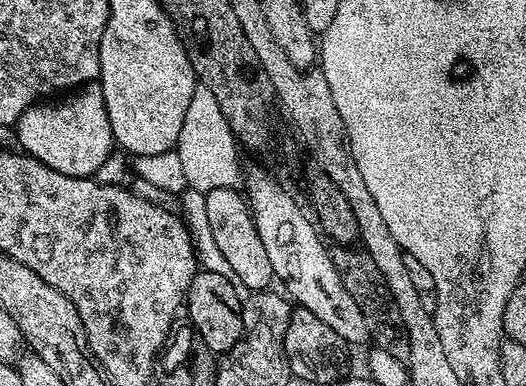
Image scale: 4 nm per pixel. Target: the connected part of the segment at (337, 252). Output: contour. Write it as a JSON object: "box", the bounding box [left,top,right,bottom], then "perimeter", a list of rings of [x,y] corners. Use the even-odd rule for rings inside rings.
{"box":[331,246,409,363],"perimeter":[[[335,246],[331,250],[331,259],[337,268],[337,276],[341,276],[341,284],[345,284],[349,296],[353,296],[357,303],[357,308],[361,308],[361,316],[365,316],[368,339],[376,347],[406,363],[409,356],[409,332],[405,332],[405,320],[401,320],[401,312],[397,312],[397,304],[385,284],[385,276],[381,276],[377,269],[377,264],[373,264],[366,250],[349,246]]]}

